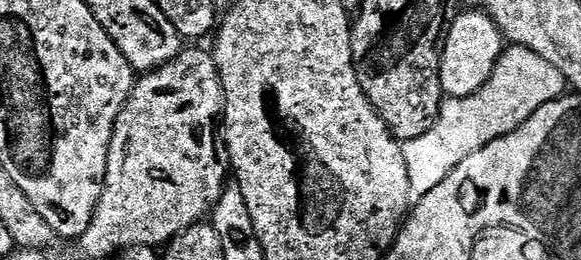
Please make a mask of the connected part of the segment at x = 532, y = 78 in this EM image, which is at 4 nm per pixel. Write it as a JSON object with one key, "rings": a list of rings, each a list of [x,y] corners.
{"rings":[[[508,46],[501,52],[505,59],[501,59],[501,67],[495,67],[497,71],[489,67],[487,73],[492,75],[493,82],[481,95],[483,99],[469,101],[469,103],[448,103],[444,98],[438,104],[439,115],[435,116],[431,123],[415,137],[407,140],[401,147],[403,163],[411,177],[426,175],[439,164],[446,163],[455,152],[464,148],[467,144],[467,135],[471,135],[483,128],[491,117],[499,116],[503,109],[515,107],[532,95],[544,96],[553,82],[558,82],[559,76],[549,62],[543,57],[532,53],[526,47]]]}

